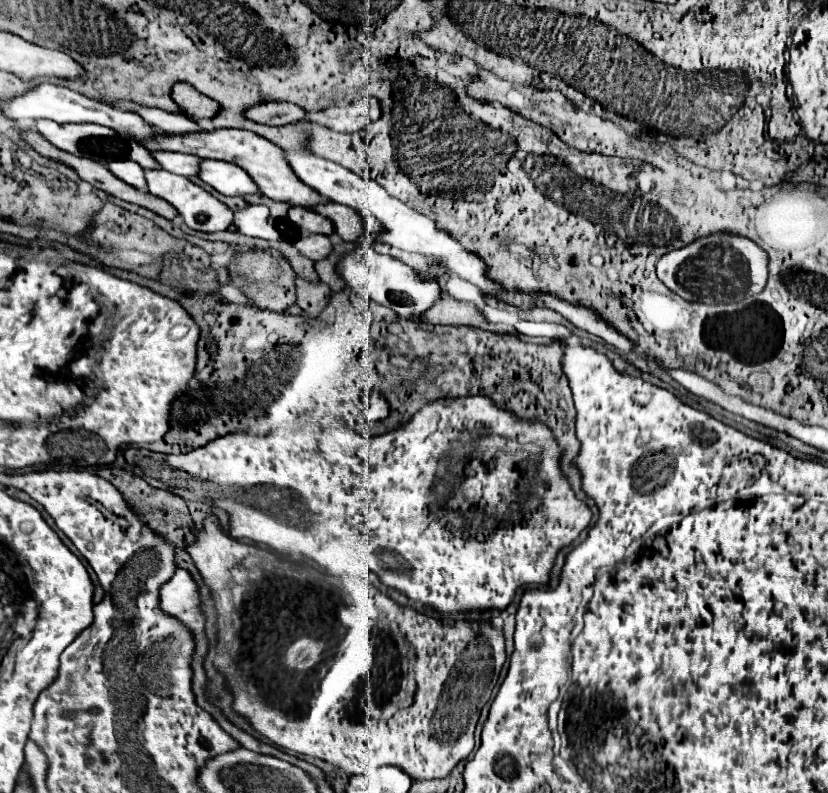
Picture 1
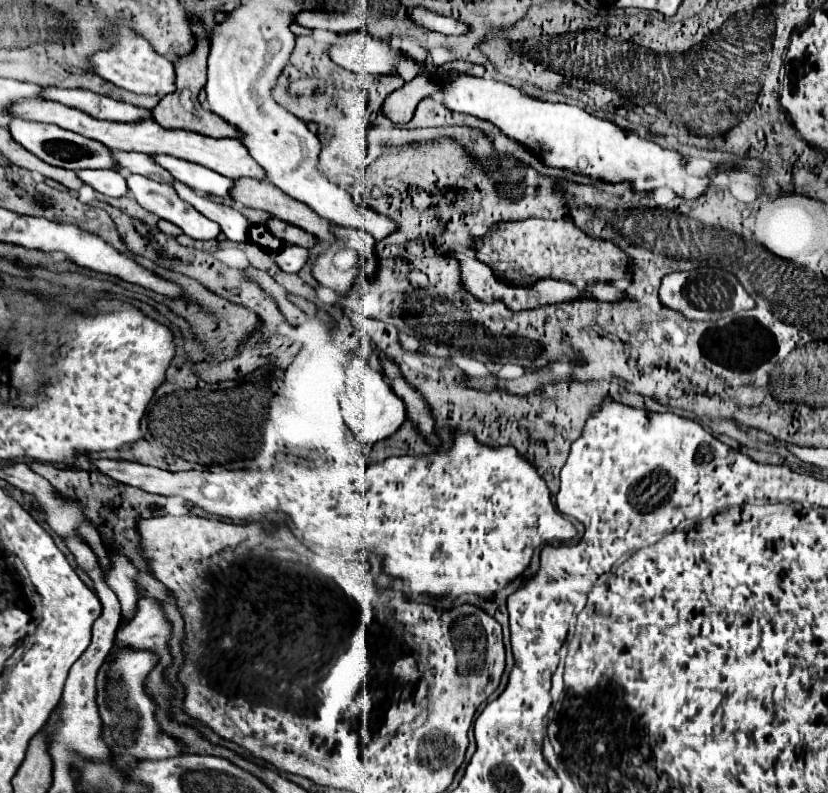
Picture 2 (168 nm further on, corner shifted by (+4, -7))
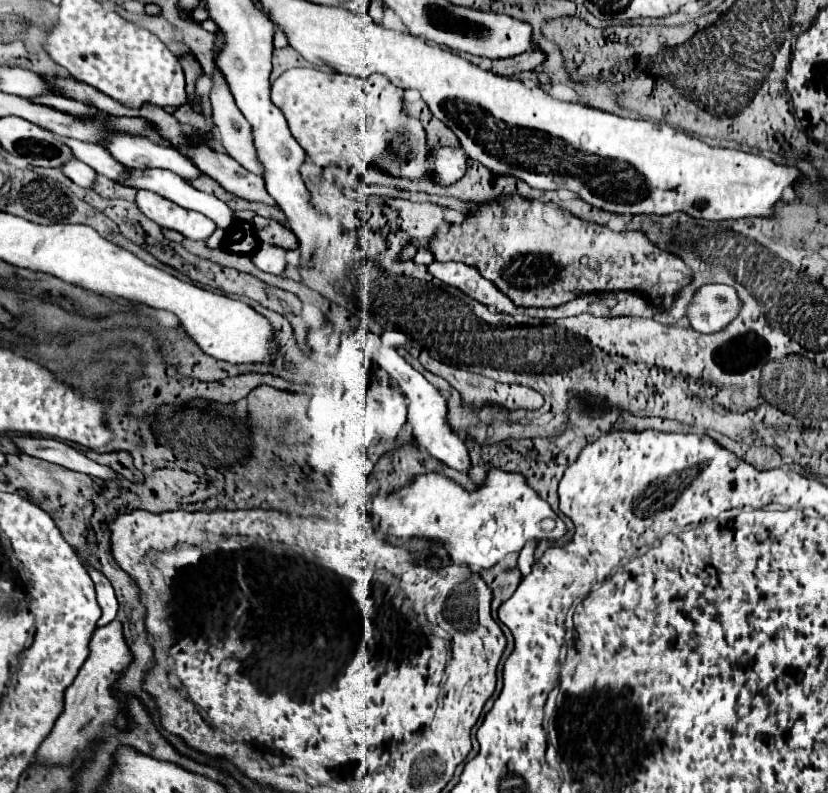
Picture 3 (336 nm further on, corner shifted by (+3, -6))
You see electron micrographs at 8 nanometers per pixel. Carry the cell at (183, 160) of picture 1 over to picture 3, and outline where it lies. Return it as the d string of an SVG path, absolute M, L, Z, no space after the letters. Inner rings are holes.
M61 138L61 142L65 142L65 146L69 146L69 150L73 150L73 156L81 162L85 162L87 166L91 166L97 174L103 174L111 180L119 180L123 176L125 166L119 164L105 148L101 148L99 144L89 144L89 142L81 142L81 140L73 140L73 138Z

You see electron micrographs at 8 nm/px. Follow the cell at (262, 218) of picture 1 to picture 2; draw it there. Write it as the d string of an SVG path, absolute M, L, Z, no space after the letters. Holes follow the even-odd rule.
M176 181L172 183L172 187L176 189L176 193L188 201L192 207L196 207L202 215L206 215L208 219L216 221L220 227L222 227L222 233L230 239L230 241L248 241L248 227L252 227L252 223L236 209L228 207L228 205L222 205L222 203L216 203L216 201L210 201L206 195L202 193L196 193L194 189L190 189L188 185Z

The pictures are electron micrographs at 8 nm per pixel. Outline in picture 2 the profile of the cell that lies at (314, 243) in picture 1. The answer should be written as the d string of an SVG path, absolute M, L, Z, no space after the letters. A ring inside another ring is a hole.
M288 245L282 251L274 253L274 261L278 263L278 267L286 273L298 273L304 263L308 261L308 249L304 247L296 247L296 245Z

